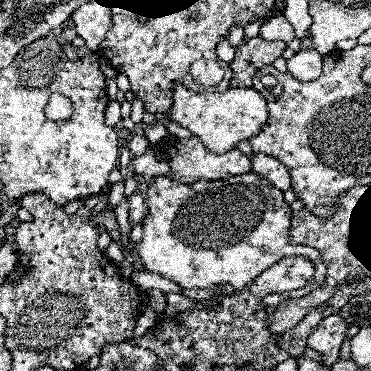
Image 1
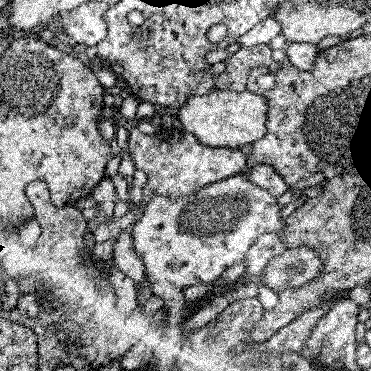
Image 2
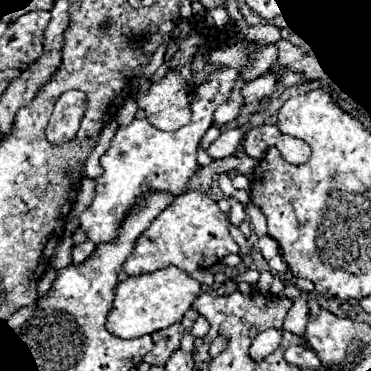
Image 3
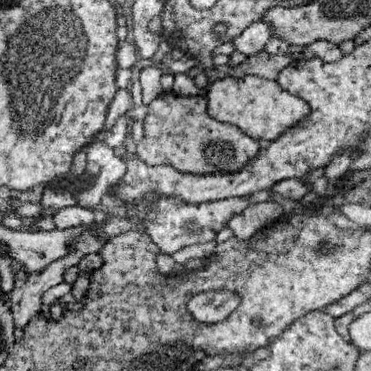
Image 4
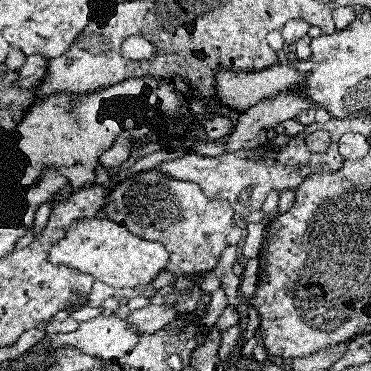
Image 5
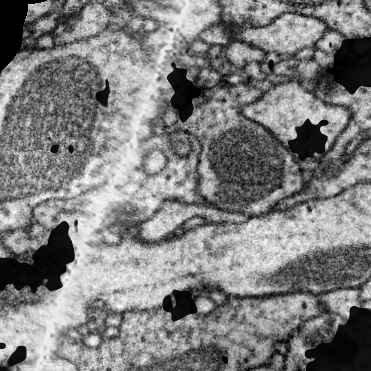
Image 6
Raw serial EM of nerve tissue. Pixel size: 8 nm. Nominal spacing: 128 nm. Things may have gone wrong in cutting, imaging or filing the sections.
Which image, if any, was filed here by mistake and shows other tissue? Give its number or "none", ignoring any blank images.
none

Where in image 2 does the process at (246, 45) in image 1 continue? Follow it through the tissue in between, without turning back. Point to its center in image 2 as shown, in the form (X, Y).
(235, 79)

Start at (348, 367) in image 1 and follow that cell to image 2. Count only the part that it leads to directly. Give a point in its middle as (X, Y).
(367, 358)

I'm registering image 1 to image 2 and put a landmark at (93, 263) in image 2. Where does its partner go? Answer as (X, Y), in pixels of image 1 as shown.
(90, 259)

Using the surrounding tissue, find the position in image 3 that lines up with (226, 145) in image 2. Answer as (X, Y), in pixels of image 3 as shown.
(146, 276)

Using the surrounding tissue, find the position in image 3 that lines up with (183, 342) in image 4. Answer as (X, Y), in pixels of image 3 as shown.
(71, 62)

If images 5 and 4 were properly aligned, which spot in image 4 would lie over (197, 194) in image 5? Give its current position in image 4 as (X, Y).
(171, 164)

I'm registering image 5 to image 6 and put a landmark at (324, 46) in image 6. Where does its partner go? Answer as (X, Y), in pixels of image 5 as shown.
(84, 322)

